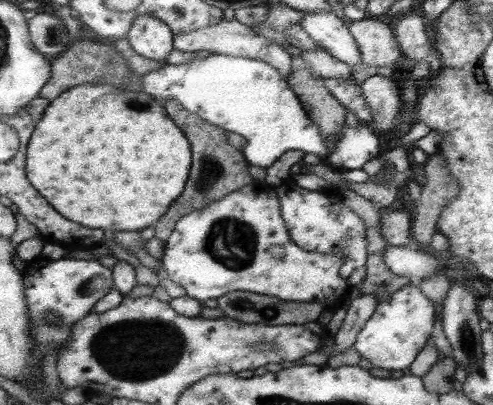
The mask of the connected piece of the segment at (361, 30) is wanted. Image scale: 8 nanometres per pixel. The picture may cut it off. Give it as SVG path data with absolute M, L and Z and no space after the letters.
M366 16L354 21L350 24L350 30L359 42L367 65L390 66L400 58L400 48L392 30L377 17Z

